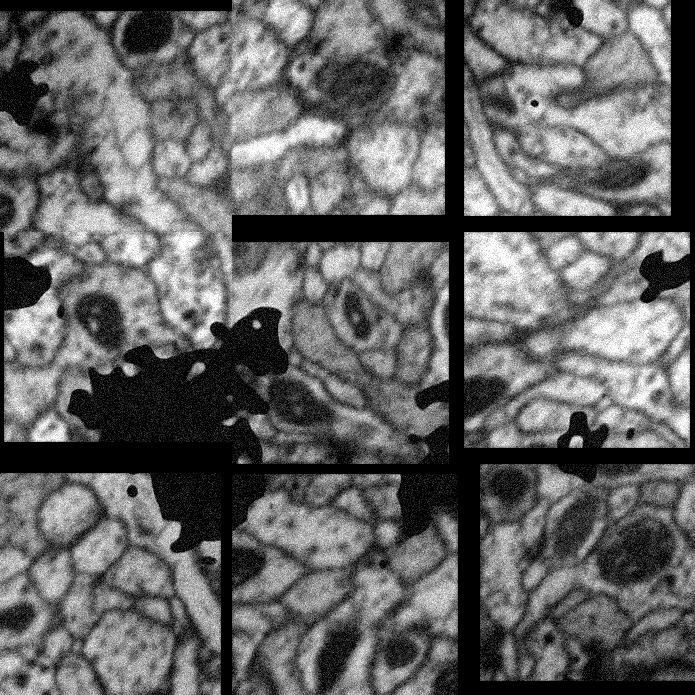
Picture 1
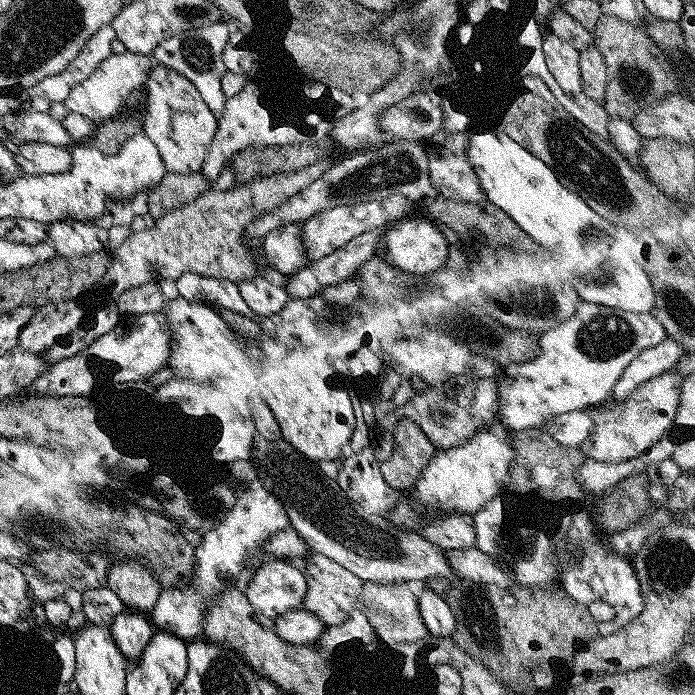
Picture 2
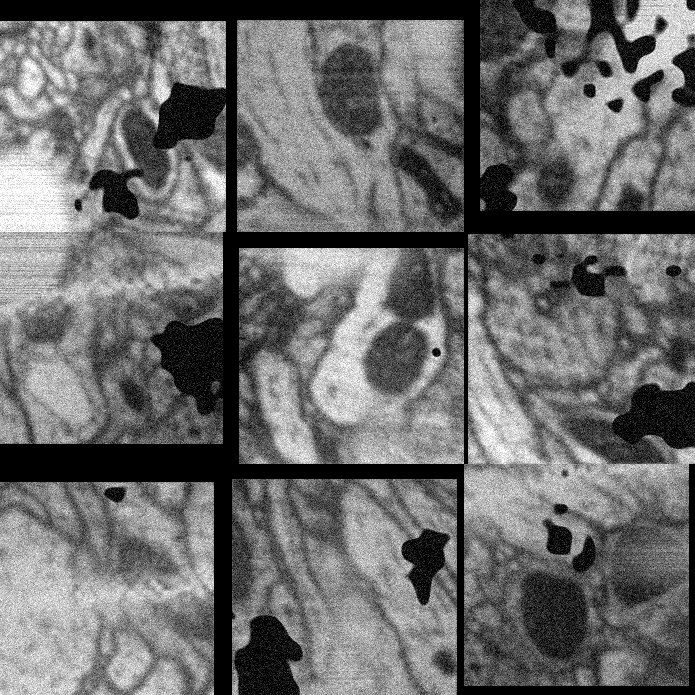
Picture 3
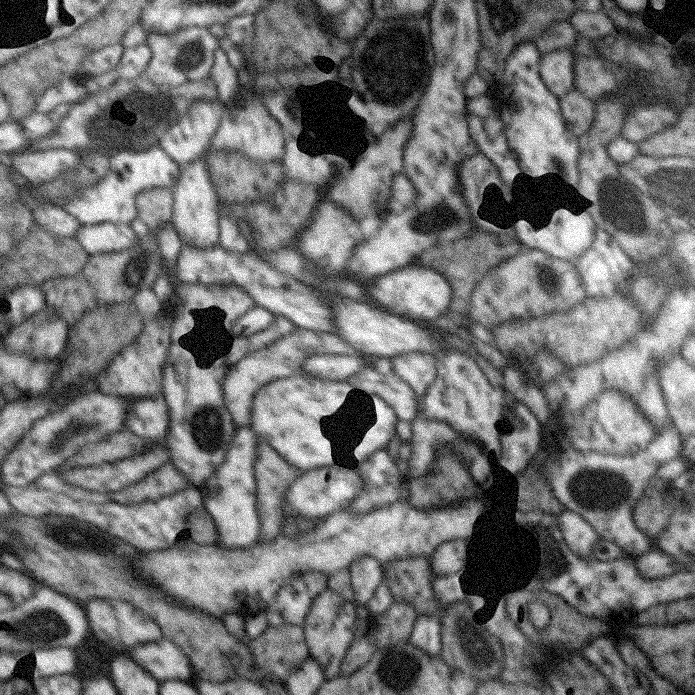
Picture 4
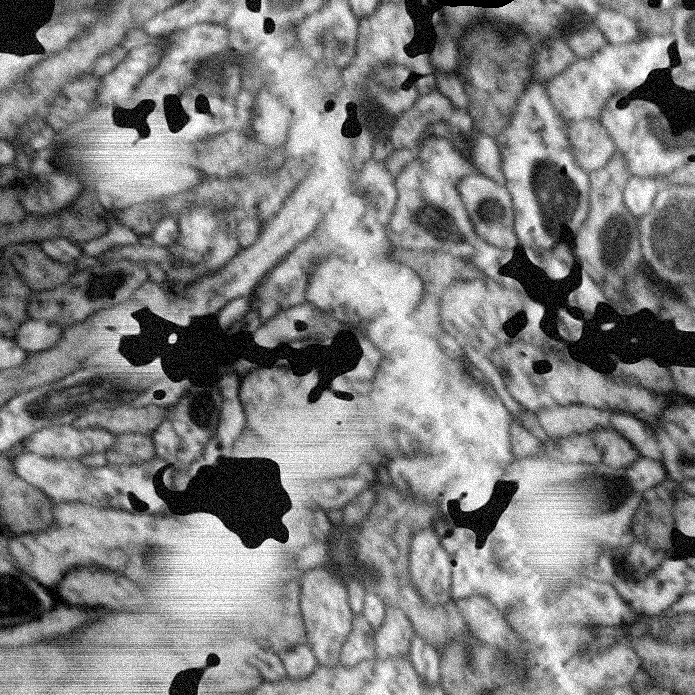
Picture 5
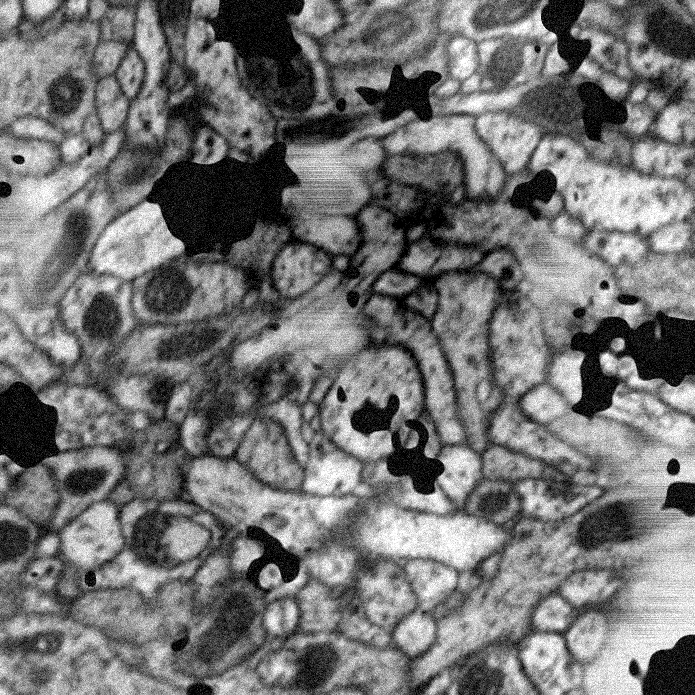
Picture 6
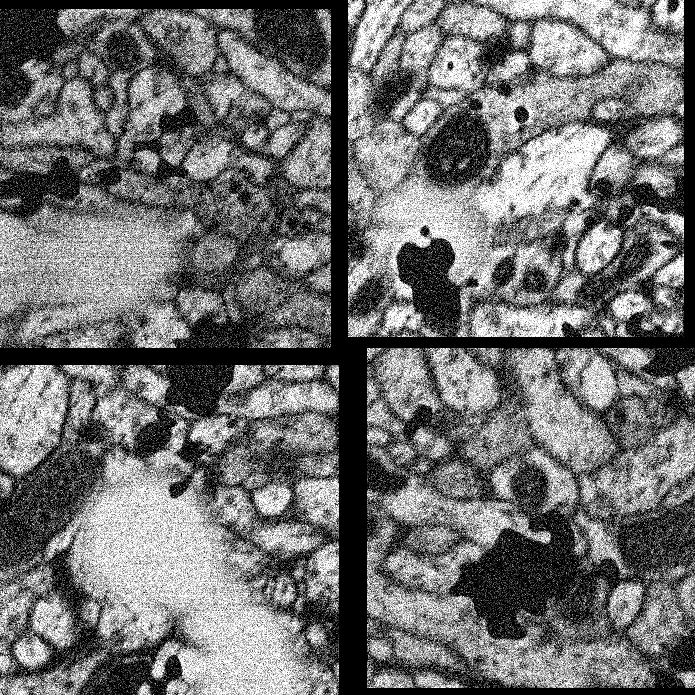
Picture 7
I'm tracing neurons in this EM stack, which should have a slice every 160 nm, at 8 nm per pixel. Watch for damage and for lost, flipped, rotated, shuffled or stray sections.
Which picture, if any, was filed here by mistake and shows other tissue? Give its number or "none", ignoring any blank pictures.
3

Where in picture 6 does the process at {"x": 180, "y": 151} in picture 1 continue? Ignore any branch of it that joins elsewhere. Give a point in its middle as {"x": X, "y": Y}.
{"x": 368, "y": 154}

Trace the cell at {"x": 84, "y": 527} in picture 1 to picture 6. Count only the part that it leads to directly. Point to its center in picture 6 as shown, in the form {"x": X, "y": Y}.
{"x": 302, "y": 266}

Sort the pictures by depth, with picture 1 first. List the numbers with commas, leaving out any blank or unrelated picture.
1, 5, 4, 6, 2, 7

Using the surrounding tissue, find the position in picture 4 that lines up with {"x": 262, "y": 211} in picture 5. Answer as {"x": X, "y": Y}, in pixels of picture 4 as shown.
{"x": 239, "y": 236}

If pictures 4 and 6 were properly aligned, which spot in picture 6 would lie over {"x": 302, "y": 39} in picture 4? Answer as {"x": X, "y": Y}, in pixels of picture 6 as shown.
{"x": 382, "y": 62}

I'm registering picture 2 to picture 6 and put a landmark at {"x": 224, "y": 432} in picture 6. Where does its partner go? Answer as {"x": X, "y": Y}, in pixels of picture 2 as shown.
{"x": 437, "y": 437}

